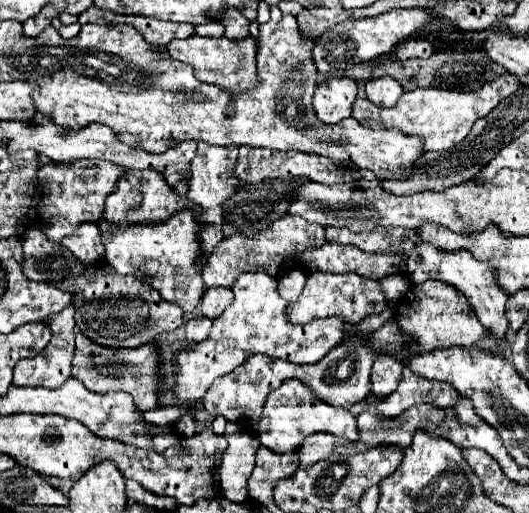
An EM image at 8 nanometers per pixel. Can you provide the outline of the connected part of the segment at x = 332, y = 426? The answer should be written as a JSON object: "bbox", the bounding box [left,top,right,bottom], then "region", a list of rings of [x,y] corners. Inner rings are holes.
{"bbox":[258,379,356,455],"region":[[[286,379],[278,389],[274,389],[262,407],[262,417],[258,421],[258,441],[266,445],[272,453],[284,455],[300,447],[306,435],[328,431],[346,439],[356,439],[356,419],[346,407],[334,407],[318,397],[298,379]]]}

